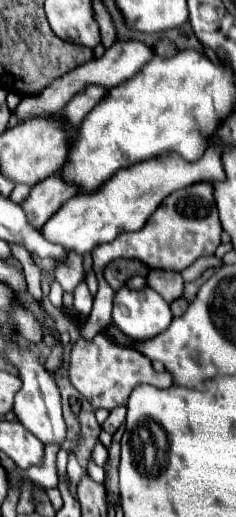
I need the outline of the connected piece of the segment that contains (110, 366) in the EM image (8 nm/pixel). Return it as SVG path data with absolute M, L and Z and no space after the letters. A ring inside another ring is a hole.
M97 334L93 340L79 338L73 344L67 362L67 374L75 390L83 398L87 398L93 408L125 406L131 390L141 382L149 382L161 388L169 388L173 384L173 376L167 370L155 372L153 362L147 356L133 348L119 348L117 344L109 342L103 334Z

